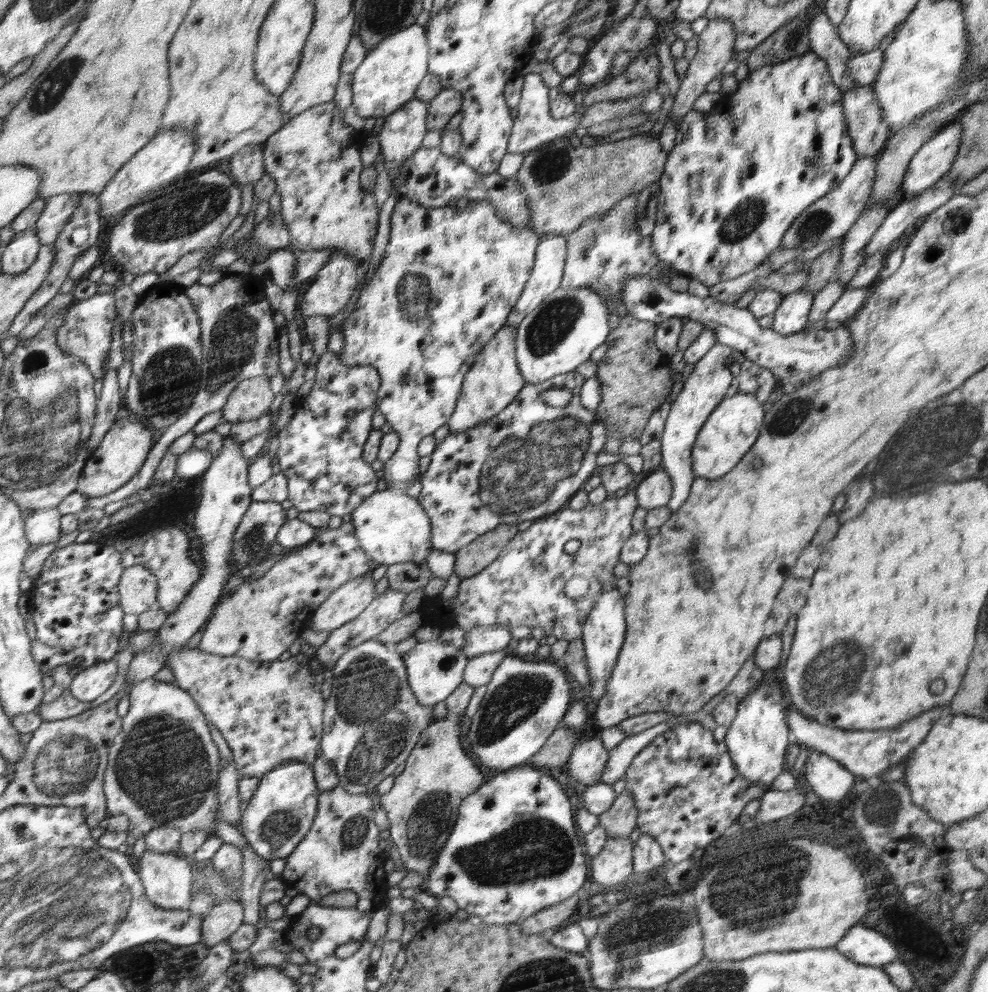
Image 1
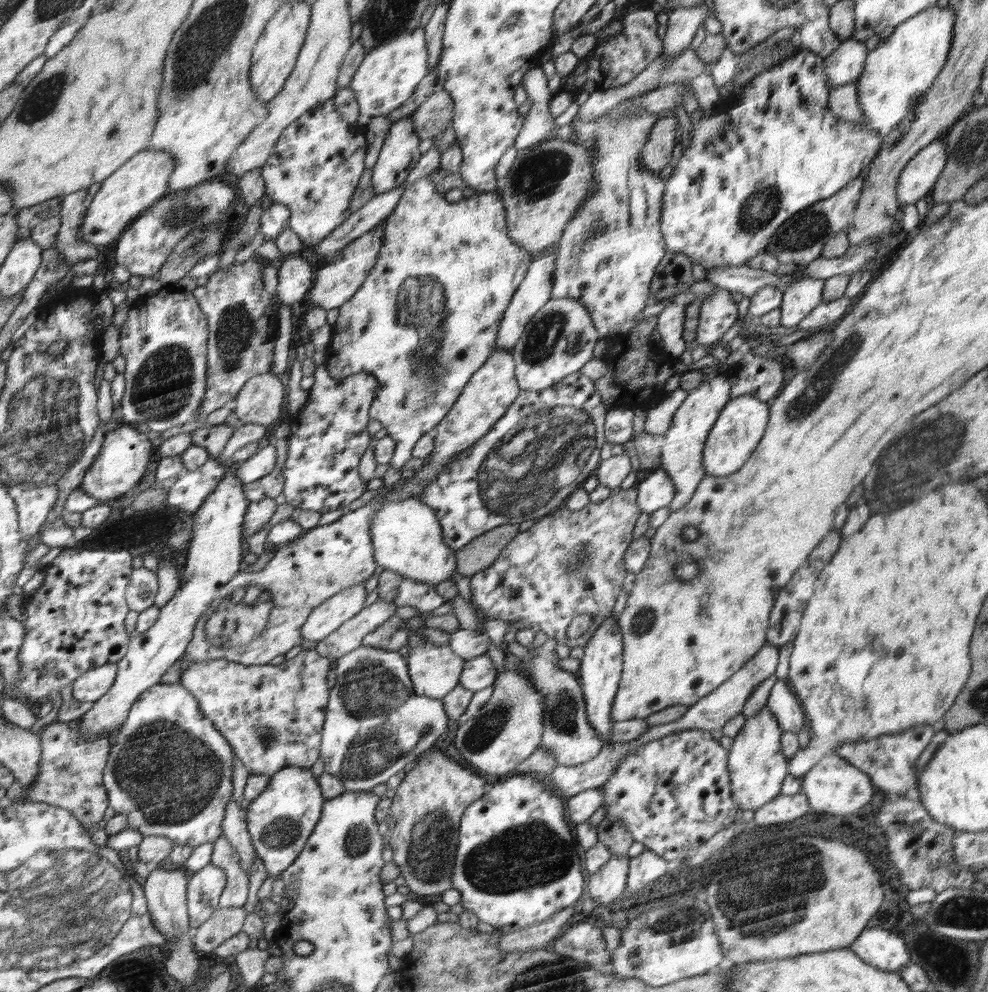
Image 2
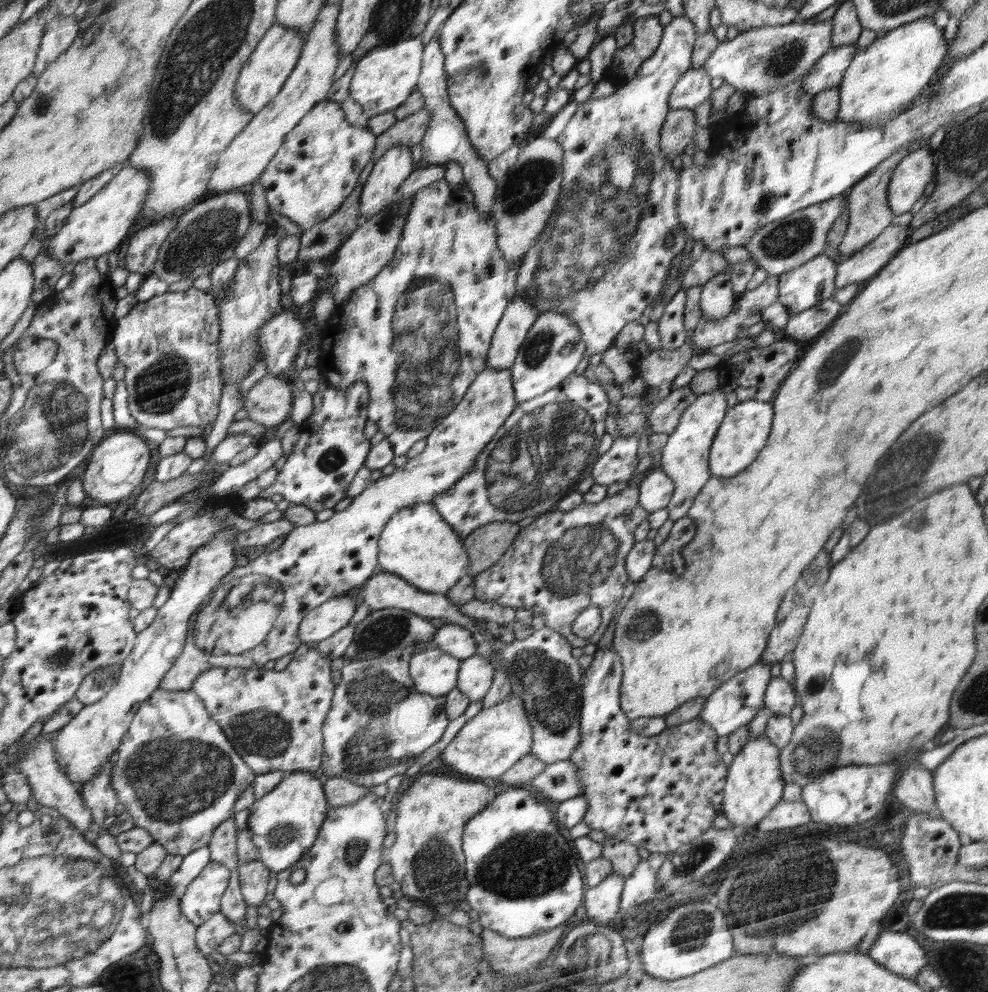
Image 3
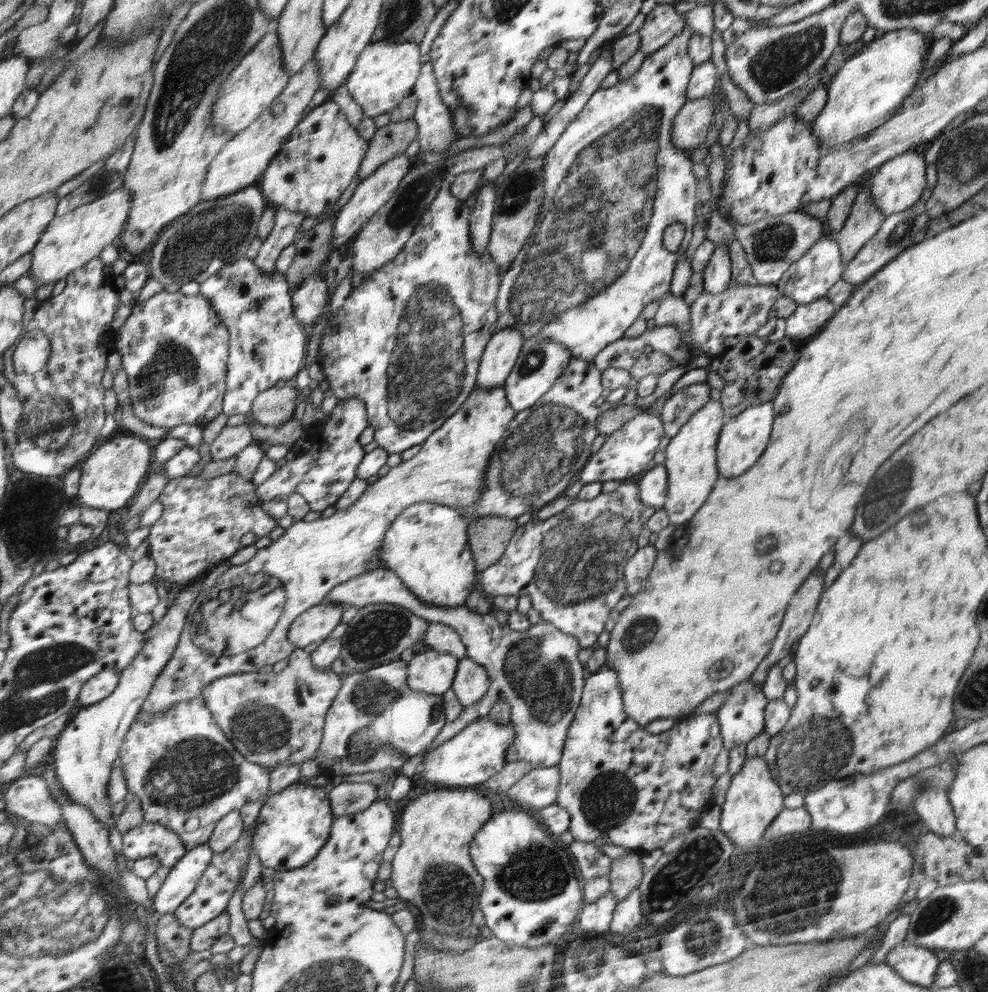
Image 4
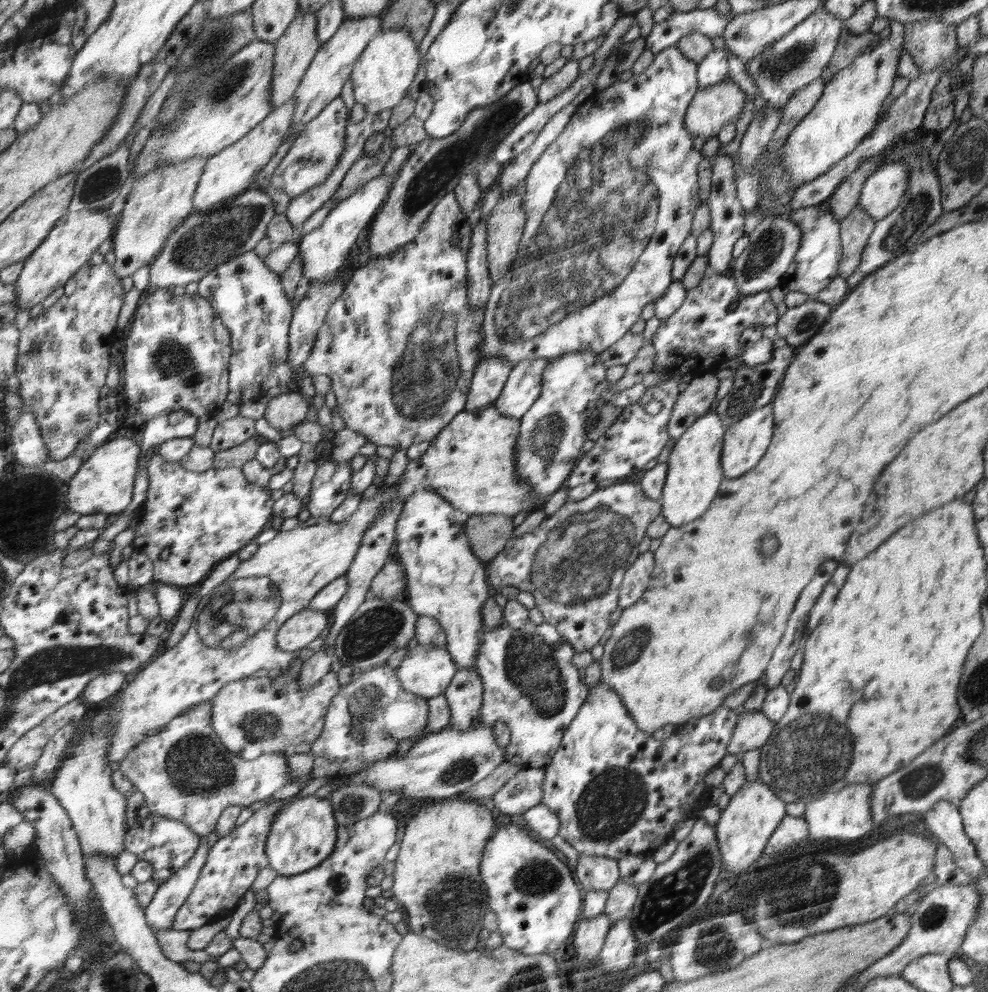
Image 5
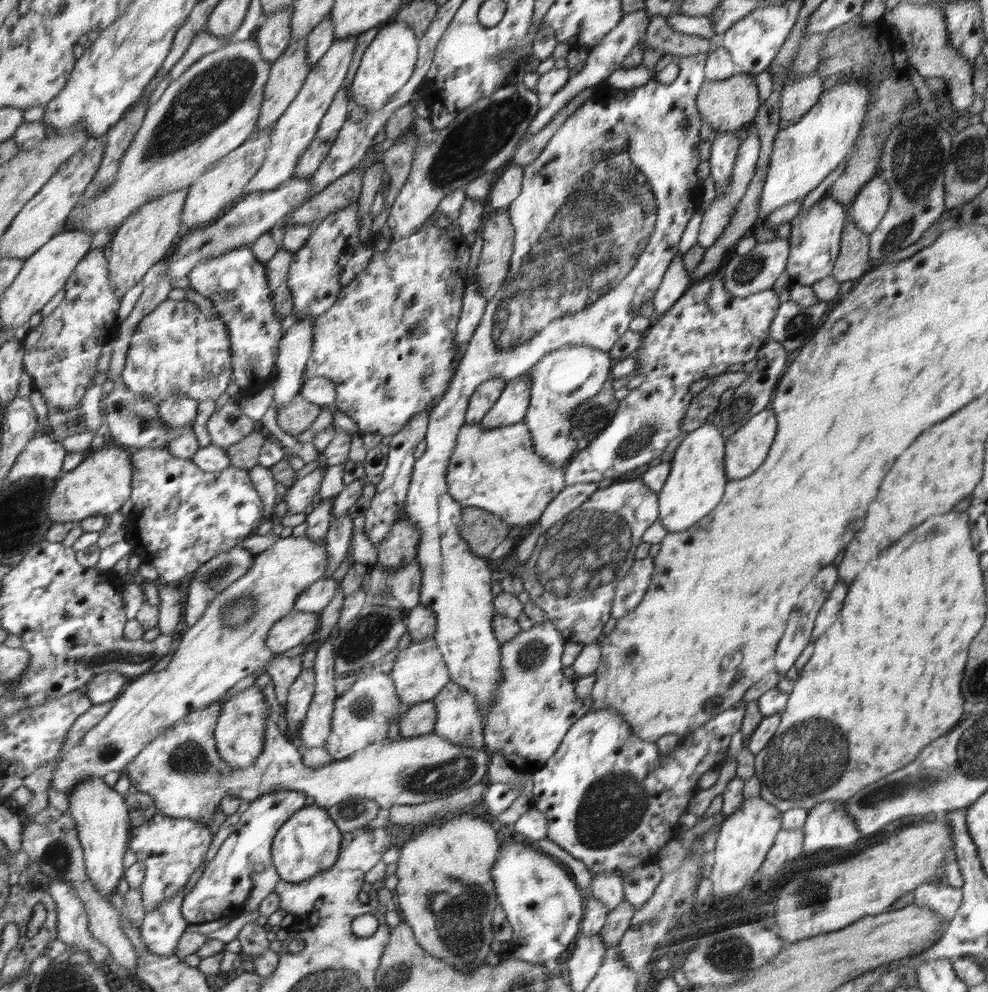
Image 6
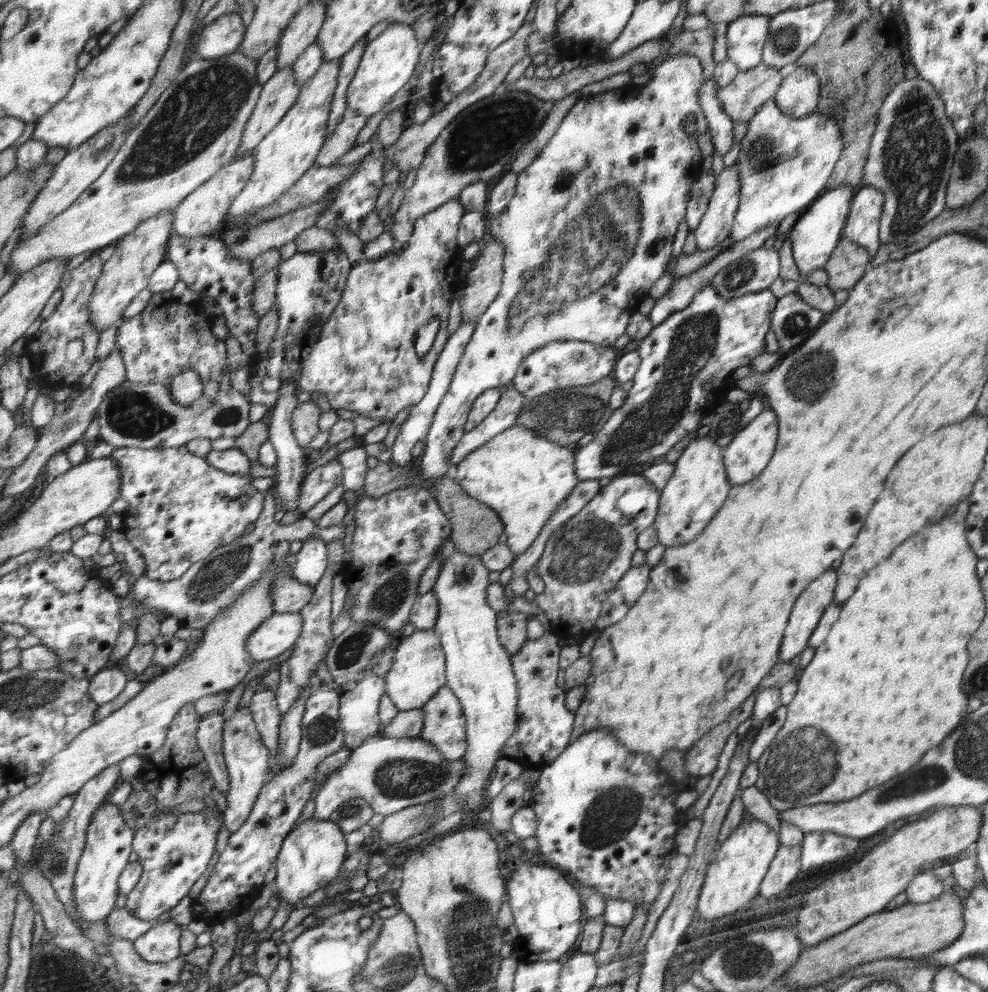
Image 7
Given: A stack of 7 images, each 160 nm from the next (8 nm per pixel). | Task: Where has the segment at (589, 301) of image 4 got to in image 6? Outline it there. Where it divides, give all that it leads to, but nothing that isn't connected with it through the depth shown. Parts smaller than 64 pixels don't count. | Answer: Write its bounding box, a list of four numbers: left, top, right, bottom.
[404,53,708,722]

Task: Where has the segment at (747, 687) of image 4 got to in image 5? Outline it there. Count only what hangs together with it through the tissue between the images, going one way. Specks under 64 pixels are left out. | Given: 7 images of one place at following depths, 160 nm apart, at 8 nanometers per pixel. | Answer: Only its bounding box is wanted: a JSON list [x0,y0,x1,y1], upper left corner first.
[727,710,775,753]

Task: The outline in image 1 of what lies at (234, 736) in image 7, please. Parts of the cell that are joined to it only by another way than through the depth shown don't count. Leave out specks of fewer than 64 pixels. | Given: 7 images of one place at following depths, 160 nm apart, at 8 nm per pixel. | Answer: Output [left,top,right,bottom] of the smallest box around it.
[166,647,325,777]

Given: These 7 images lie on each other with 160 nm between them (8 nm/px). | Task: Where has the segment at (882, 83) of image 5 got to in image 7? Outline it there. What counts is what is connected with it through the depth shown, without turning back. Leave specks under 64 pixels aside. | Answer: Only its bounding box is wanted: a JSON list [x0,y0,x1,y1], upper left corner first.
[729,97,845,242]

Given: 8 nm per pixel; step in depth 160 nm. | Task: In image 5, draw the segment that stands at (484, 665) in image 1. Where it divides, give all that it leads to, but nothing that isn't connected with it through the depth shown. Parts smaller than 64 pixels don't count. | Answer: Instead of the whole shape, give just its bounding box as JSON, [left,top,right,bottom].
[444,668,484,730]

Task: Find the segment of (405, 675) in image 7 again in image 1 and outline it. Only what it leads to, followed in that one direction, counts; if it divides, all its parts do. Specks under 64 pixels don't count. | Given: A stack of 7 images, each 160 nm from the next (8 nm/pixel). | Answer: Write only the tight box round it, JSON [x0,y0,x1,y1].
[402,639,470,707]

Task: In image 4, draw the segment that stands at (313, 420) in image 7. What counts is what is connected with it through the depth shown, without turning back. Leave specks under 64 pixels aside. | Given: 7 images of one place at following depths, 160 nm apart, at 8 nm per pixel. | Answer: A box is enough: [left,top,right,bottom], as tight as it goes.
[251,383,298,426]

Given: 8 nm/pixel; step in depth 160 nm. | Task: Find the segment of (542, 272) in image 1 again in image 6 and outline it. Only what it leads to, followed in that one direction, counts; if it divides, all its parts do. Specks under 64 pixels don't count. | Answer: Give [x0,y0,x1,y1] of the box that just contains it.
[466,378,507,423]

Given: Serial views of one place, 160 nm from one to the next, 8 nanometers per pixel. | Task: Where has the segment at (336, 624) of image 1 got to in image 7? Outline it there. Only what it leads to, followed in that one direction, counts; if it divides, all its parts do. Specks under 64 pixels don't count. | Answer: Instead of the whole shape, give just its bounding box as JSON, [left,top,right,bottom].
[247,613,303,661]

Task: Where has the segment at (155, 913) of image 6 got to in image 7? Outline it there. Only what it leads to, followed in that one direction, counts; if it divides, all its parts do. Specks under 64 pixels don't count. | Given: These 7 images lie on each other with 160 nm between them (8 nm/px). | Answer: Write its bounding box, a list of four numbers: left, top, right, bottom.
[135,919,181,962]

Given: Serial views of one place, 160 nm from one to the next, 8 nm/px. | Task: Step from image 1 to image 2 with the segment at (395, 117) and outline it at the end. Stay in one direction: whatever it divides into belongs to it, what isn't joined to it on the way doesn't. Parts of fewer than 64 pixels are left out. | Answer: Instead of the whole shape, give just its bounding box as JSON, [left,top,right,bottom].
[372,117,422,195]

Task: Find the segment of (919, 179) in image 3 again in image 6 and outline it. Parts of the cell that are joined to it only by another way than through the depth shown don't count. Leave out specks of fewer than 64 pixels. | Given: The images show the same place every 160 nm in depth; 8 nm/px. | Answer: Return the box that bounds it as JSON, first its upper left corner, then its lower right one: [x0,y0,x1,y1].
[851,174,891,235]

